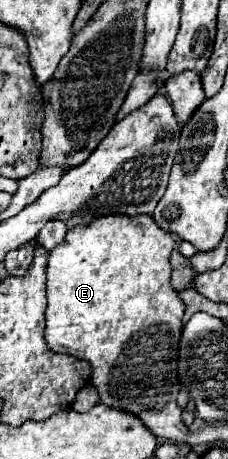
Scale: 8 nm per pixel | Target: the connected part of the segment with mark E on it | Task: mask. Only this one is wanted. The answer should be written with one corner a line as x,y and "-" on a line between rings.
150,215
98,217
90,225
72,227
48,257
46,345
54,353
68,353
90,363
92,383
98,389
100,403
136,415
160,439
186,443
190,431
182,423
182,409
176,403
180,393
176,357
184,303
170,285
172,267
168,257
172,249
174,239

